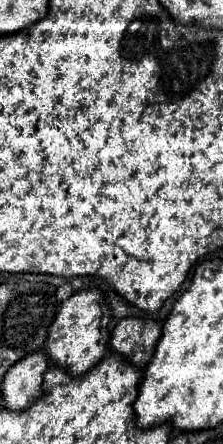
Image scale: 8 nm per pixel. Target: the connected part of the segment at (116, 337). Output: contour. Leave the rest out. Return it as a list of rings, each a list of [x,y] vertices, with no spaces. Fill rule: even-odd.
[[[123,318],[111,332],[111,346],[129,362],[147,368],[161,338],[161,324],[151,318]]]

